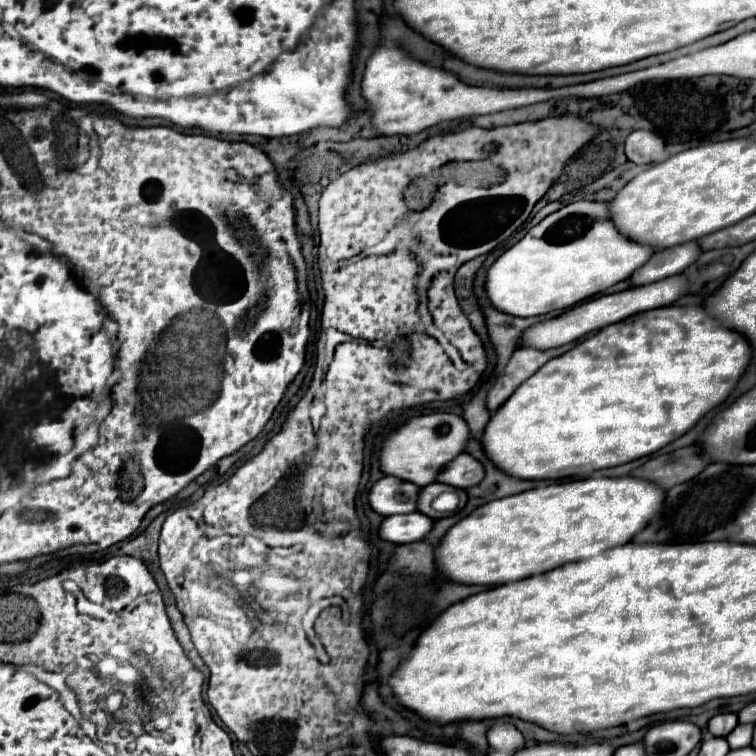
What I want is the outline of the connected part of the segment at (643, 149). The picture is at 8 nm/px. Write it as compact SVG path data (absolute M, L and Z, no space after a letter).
M634 131L626 137L626 157L638 165L660 163L666 159L664 139L654 131Z

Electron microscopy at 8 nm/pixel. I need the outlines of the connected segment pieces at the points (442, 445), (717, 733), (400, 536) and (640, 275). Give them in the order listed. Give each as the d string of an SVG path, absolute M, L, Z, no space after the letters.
M430 413L430 415L412 417L404 421L400 427L392 429L382 439L380 457L378 457L380 471L384 475L392 475L402 481L412 481L418 487L424 487L428 483L434 483L438 471L464 451L466 441L468 441L468 425L458 415Z
M722 713L708 721L708 733L714 737L726 737L738 725L738 717L734 713Z
M418 511L408 513L408 515L392 515L392 517L382 519L378 527L378 537L394 545L414 543L418 539L424 539L424 535L428 535L432 525L434 521Z
M696 241L668 247L664 251L656 251L652 255L652 259L648 259L648 263L644 263L644 267L638 267L632 273L630 283L632 283L632 287L640 287L640 285L648 285L648 283L666 279L668 275L680 275L688 265L692 265L698 259L698 255L700 255L700 251L698 251Z

